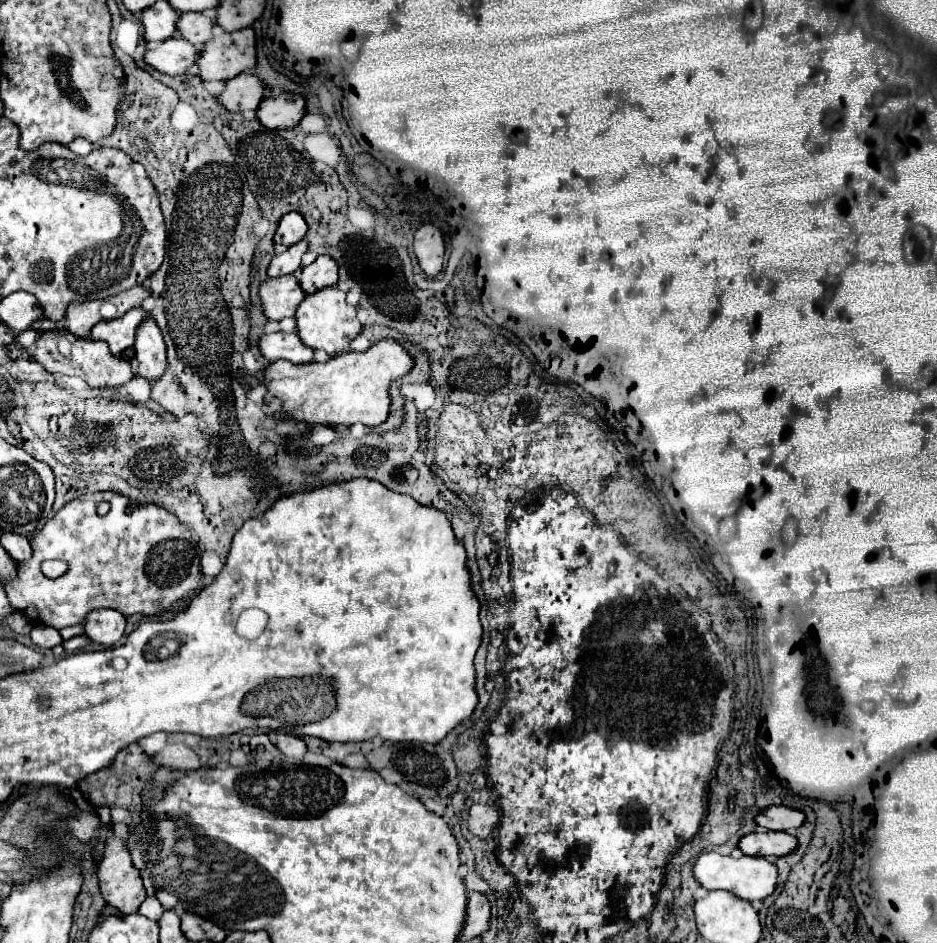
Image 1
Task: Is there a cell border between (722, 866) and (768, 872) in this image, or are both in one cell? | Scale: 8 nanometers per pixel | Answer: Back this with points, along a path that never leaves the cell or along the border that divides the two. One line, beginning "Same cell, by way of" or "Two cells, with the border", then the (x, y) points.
Same cell, by way of (745, 865)

